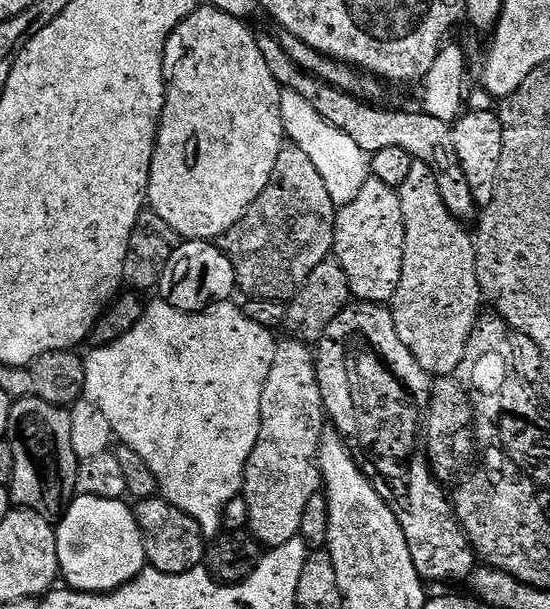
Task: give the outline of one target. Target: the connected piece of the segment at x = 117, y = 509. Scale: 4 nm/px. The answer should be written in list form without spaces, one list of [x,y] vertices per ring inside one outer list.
[[[74,496],[56,525],[60,575],[72,591],[111,592],[134,580],[147,566],[137,517],[125,500]]]

